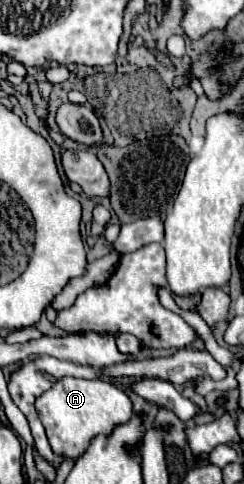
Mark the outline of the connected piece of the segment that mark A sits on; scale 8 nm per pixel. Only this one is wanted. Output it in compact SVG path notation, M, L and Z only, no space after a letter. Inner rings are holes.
M61 377L55 381L55 385L35 401L35 409L45 427L53 453L71 461L77 461L97 435L111 435L111 429L133 417L131 399L123 389L109 381L77 377Z

